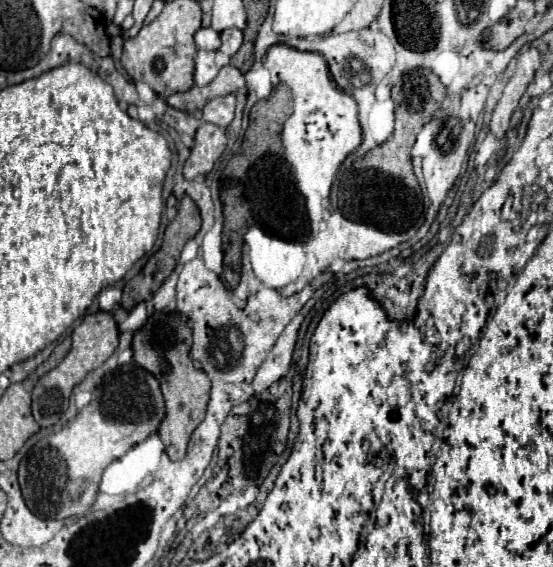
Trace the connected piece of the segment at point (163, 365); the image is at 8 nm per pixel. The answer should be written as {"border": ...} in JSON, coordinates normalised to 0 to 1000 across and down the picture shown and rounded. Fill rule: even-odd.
{"border":[[[282,550],[264,571],[242,589],[239,617],[242,638],[268,656],[275,656],[293,684],[300,709],[300,737],[286,755],[286,769],[300,787],[300,797],[311,811],[329,811],[336,804],[336,787],[354,758],[354,751],[369,741],[373,716],[380,705],[380,670],[369,653],[351,649],[340,621],[347,614],[347,582],[333,557],[318,550]]]}

